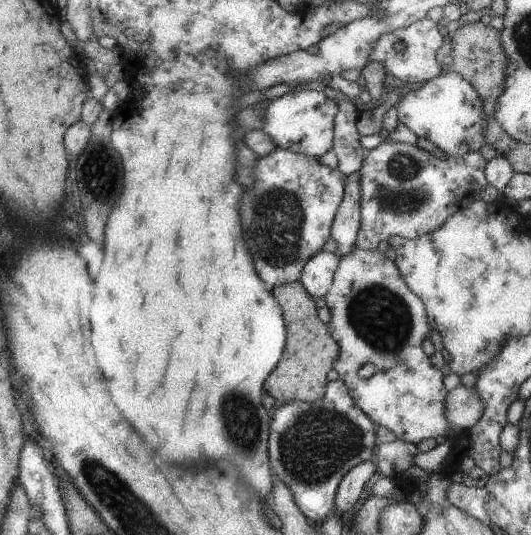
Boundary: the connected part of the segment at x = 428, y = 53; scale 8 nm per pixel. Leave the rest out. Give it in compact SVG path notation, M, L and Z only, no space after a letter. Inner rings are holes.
M429 17L415 21L403 29L397 29L391 33L384 33L371 45L369 61L377 61L383 65L387 74L393 75L403 83L421 83L427 79L433 79L441 73L441 68L436 62L435 54L441 42L443 41L439 33L438 24L433 22ZM401 43L403 50L395 51L394 44Z

